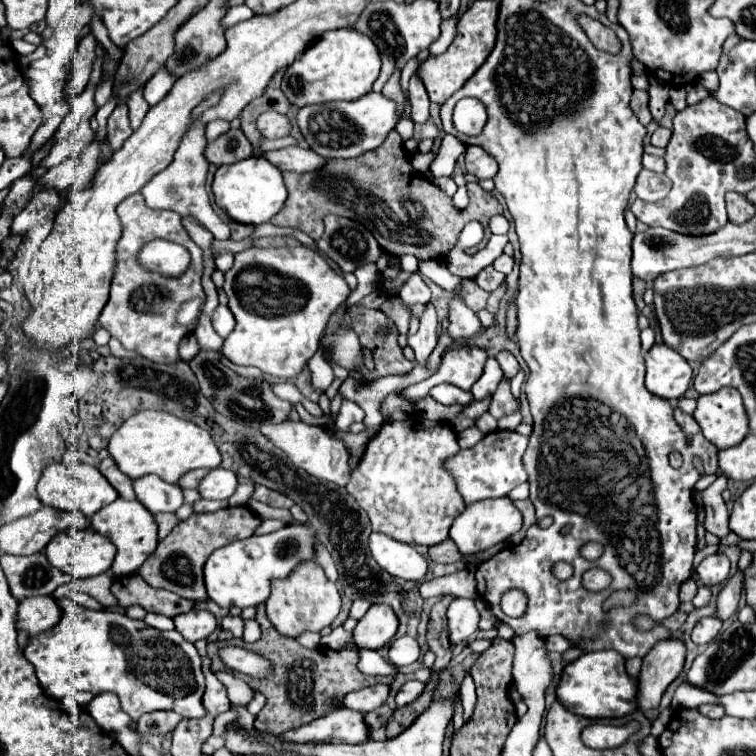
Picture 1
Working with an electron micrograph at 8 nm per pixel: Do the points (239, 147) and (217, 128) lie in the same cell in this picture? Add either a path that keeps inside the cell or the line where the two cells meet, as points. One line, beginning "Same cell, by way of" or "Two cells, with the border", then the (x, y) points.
Two cells, with the border (206, 144), (213, 143), (213, 141), (216, 141), (219, 137), (221, 137), (221, 135), (224, 135), (228, 130), (230, 130)

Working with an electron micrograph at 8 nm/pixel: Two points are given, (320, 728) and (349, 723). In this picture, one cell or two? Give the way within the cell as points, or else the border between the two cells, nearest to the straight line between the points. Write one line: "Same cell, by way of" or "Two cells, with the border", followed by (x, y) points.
Same cell, by way of (341, 720)

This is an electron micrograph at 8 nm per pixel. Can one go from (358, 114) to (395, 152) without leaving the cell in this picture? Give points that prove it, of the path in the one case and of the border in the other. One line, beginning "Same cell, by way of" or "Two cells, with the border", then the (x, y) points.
Two cells, with the border (327, 161), (334, 158), (355, 158), (364, 155), (366, 152), (380, 147), (385, 142), (387, 135), (394, 130)

